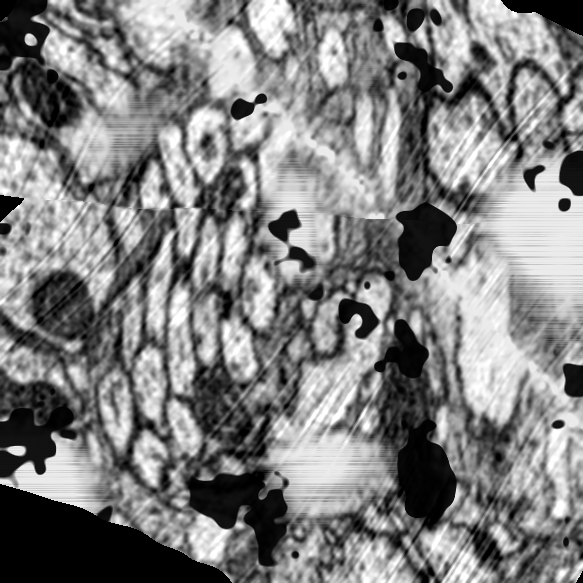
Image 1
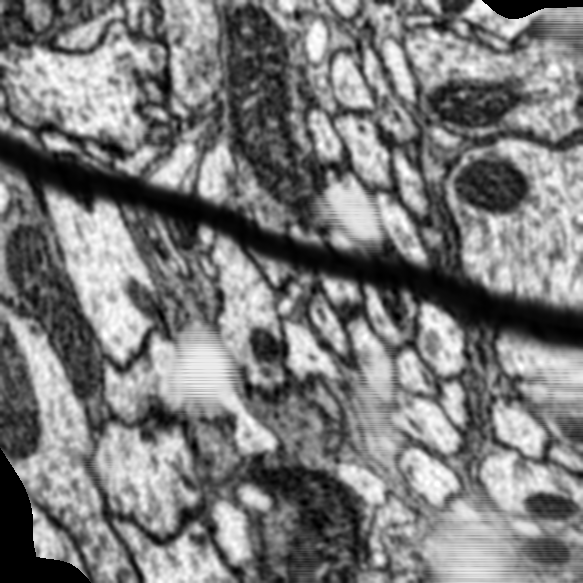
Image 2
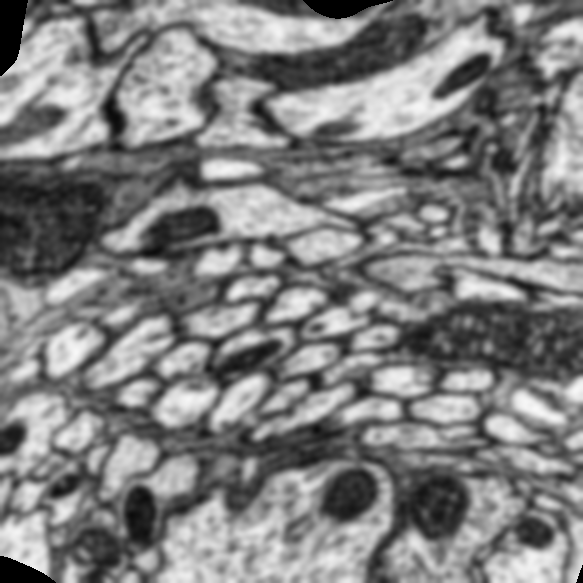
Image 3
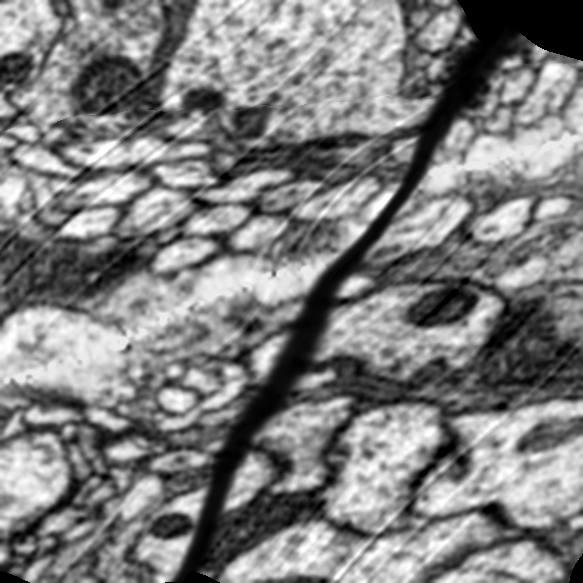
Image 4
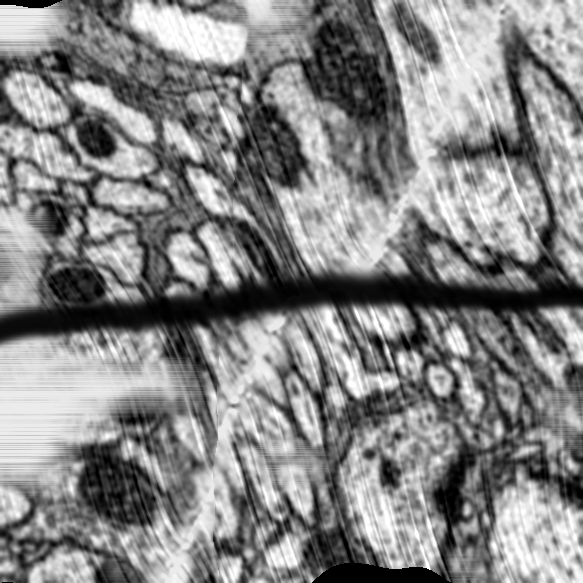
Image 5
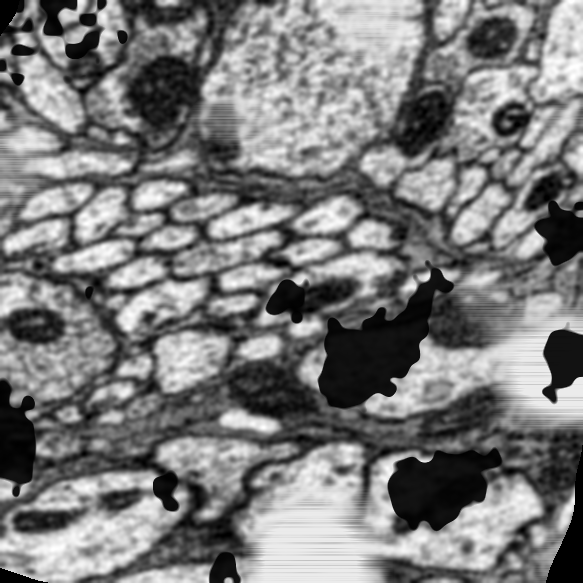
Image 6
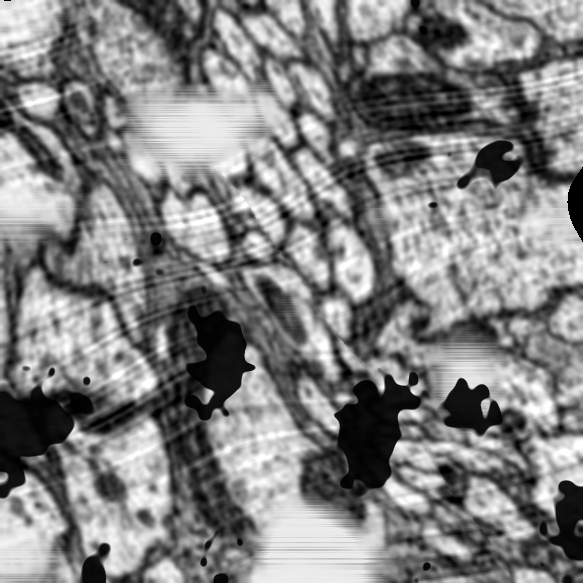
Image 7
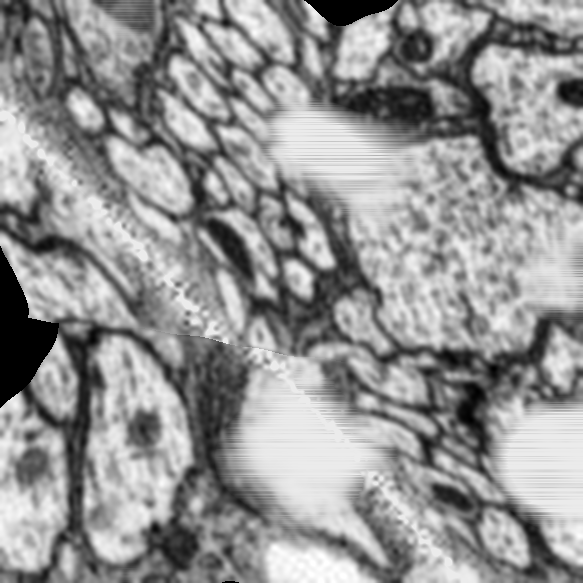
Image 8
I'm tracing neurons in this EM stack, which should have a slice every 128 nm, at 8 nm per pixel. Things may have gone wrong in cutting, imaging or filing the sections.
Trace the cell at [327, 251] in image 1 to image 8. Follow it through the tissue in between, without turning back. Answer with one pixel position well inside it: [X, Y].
[215, 193]

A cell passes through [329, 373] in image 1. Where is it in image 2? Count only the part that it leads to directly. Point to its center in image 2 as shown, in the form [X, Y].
[248, 326]

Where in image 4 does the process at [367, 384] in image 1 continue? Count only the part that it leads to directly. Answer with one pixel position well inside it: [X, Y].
[198, 380]

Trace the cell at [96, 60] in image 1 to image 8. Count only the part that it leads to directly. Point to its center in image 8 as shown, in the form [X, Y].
[400, 381]

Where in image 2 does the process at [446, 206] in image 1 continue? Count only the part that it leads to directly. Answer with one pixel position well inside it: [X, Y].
[151, 379]

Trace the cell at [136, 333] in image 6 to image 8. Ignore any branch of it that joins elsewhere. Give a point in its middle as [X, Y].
[190, 128]

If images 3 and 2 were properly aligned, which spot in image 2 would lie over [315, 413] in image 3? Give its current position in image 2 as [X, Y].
[394, 252]

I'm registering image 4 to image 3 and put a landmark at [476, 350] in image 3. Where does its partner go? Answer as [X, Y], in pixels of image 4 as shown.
[105, 250]

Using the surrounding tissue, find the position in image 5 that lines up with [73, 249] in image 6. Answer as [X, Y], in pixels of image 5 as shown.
[315, 469]

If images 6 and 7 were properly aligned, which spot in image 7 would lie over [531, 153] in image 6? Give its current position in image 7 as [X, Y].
[482, 455]

